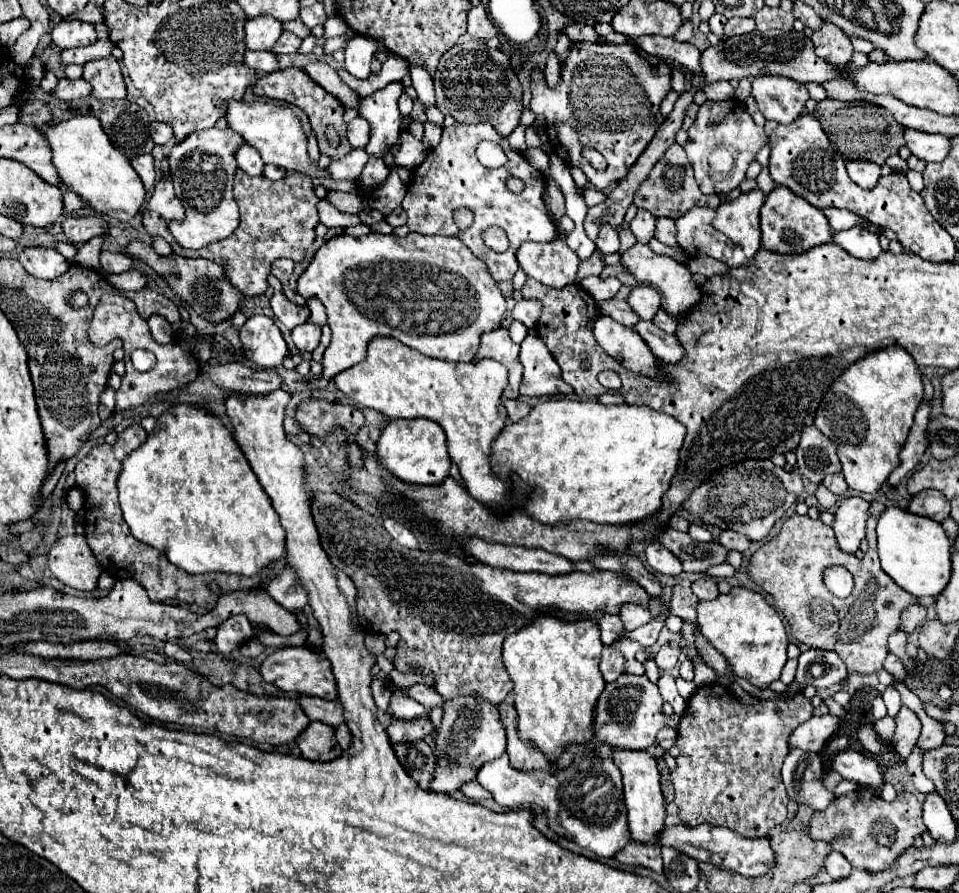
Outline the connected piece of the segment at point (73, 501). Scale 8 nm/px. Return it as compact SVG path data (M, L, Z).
M77 487L69 489L69 491L67 491L67 497L65 497L65 503L67 503L69 509L73 509L75 513L81 511L81 507L83 507L83 493L79 493Z

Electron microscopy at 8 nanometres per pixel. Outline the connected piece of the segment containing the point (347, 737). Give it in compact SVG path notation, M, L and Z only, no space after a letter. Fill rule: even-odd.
M339 725L335 729L335 737L337 737L337 743L343 747L343 751L349 751L349 745L351 745L351 731L347 725Z

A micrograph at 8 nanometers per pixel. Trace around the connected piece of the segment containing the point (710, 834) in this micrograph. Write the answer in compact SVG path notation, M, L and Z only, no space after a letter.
M711 825L665 827L663 833L659 833L657 845L659 847L673 847L673 849L693 857L695 861L707 861L707 863L713 863L723 869L733 869L745 877L763 875L773 865L773 851L771 851L767 837L747 839L731 829L725 829L725 827L711 827Z

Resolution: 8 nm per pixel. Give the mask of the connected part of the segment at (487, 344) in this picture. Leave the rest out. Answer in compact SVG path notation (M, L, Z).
M499 327L495 331L483 333L479 351L475 355L475 361L481 361L485 357L495 359L495 361L499 361L499 363L503 363L507 367L507 371L509 371L509 385L503 391L503 397L517 399L519 397L519 383L521 383L523 367L519 363L519 345L511 341L507 327Z

